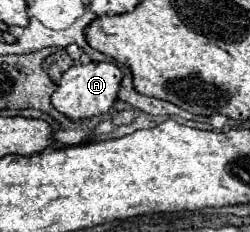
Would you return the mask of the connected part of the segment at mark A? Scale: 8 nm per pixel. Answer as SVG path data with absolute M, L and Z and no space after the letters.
M114 63L74 65L62 75L58 89L52 93L52 105L56 111L66 115L70 121L82 121L82 119L90 119L94 115L108 113L112 103L118 97L120 79L122 79L122 71Z

